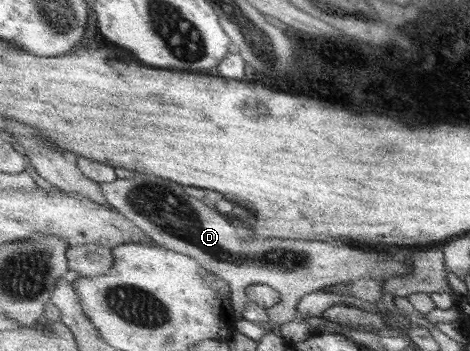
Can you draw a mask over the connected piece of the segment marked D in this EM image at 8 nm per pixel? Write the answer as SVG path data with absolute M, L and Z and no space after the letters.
M118 179L114 183L102 183L104 194L108 202L118 212L127 215L140 229L148 233L160 246L168 248L172 251L178 251L184 255L191 255L197 259L204 267L209 270L216 271L216 275L228 280L233 286L233 293L235 296L234 305L238 312L244 315L251 298L247 293L247 286L254 283L264 284L274 287L280 291L282 301L274 307L266 308L266 313L270 315L270 327L265 328L265 335L272 332L272 325L282 325L283 323L290 323L290 321L300 320L299 306L304 300L304 297L321 291L324 287L330 285L340 285L341 283L354 283L360 281L365 277L375 279L376 281L386 281L392 277L400 277L408 274L408 263L396 261L391 258L388 253L378 253L371 250L361 250L359 248L352 248L349 245L336 246L325 241L307 241L296 239L280 239L280 238L240 238L236 226L231 222L231 218L218 209L208 207L204 203L204 199L196 199L192 195L186 193L186 189L182 184L175 182L171 183L157 183L157 185L147 187L144 179Z

